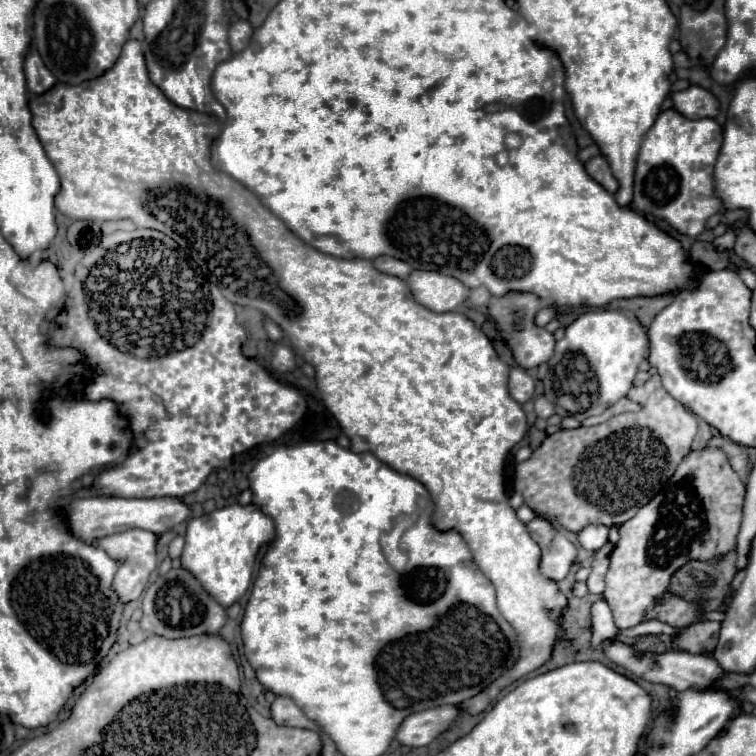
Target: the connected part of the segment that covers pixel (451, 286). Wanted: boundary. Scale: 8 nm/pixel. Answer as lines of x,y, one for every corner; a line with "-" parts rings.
413,270
407,278
407,284
413,292
413,298
433,312
451,312
469,294
469,288
463,282
457,282
457,278
427,270

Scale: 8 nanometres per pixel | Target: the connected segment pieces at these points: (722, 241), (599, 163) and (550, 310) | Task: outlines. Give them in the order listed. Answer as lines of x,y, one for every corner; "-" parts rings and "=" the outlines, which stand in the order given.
727,228
727,232
723,236
719,236
719,238
715,238
713,244
715,244
717,250
731,250
733,244
735,244
735,232
733,232
733,228
=
595,156
595,158
591,158
591,160
585,164
585,168
587,168
587,174
589,174
593,180
597,180
607,192
615,194
615,192
619,190
619,182
617,182
617,178
613,176
613,172
611,172
609,162
605,160
605,156
=
547,304
547,306
543,306
543,308
537,312
535,324
537,324
537,326
545,326
551,318
555,318
555,306
553,306
553,304

